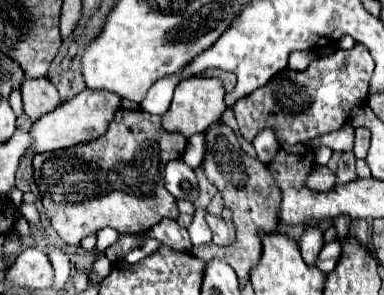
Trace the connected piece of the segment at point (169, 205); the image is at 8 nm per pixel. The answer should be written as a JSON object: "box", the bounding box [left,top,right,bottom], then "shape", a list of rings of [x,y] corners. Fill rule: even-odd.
{"box":[32,110,186,246],"shape":[[[118,110],[114,120],[110,122],[104,138],[84,144],[84,150],[74,152],[44,152],[36,154],[32,160],[34,182],[40,190],[40,200],[44,204],[46,216],[58,236],[76,246],[86,236],[96,234],[98,230],[110,226],[120,234],[142,234],[160,222],[162,218],[176,220],[178,208],[176,198],[168,194],[164,188],[164,178],[160,178],[164,166],[170,160],[178,160],[186,148],[186,138],[176,132],[166,132],[162,128],[160,116],[152,116],[148,112],[132,112]]]}

